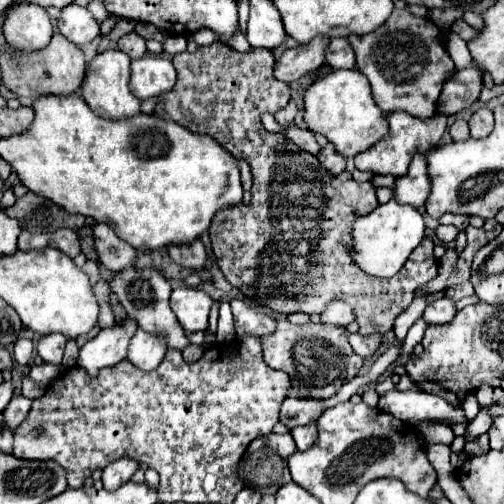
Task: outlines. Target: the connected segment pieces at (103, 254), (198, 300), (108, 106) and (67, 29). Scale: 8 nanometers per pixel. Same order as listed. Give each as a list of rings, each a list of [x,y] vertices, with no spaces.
[[[95,224],[93,226],[93,240],[95,240],[95,250],[99,256],[99,264],[105,268],[119,272],[127,266],[135,264],[135,250],[131,244],[115,236],[109,224]]]
[[[179,286],[171,294],[171,310],[175,312],[181,326],[189,332],[207,330],[211,304],[213,304],[213,298],[199,288]]]
[[[109,48],[105,52],[99,52],[87,66],[87,74],[81,86],[81,96],[89,104],[89,108],[109,120],[119,120],[119,118],[131,118],[141,112],[141,100],[137,100],[131,90],[129,90],[129,64],[131,58],[115,48]]]
[[[75,2],[65,6],[61,10],[61,16],[57,18],[59,32],[71,40],[73,44],[87,44],[99,36],[99,22],[91,16],[91,12],[83,6],[77,6]]]

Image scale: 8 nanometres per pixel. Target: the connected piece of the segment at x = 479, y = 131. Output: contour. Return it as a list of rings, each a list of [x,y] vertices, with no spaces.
[[[479,108],[469,118],[469,128],[473,138],[485,138],[493,132],[493,112],[489,108]]]

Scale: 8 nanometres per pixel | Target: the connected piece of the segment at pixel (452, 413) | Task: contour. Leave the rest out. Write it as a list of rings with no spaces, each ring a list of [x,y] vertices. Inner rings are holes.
[[[419,388],[389,390],[379,398],[377,408],[397,416],[405,424],[419,424],[421,420],[463,420],[463,410],[455,410],[443,398],[425,394]]]

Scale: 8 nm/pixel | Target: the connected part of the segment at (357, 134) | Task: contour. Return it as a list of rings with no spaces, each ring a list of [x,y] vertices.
[[[333,70],[331,74],[315,80],[303,96],[303,118],[307,130],[323,134],[345,158],[371,148],[389,132],[383,112],[373,102],[367,78],[357,70]]]

